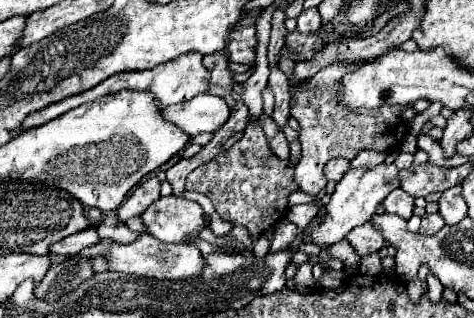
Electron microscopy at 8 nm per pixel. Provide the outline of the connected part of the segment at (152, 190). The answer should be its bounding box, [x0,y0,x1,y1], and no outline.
[118,175,160,223]

